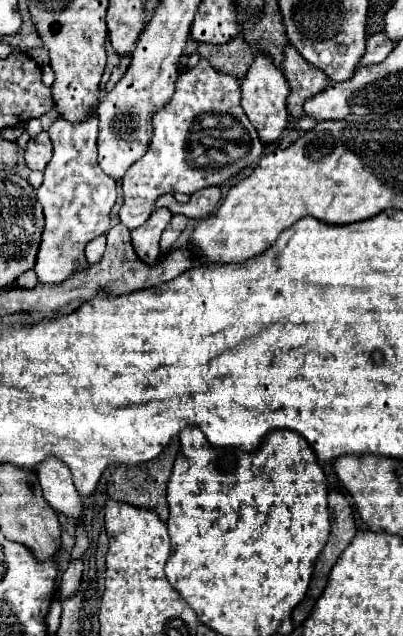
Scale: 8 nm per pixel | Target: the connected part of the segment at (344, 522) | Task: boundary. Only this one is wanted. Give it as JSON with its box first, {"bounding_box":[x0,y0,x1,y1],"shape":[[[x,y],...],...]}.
{"bounding_box":[296,491,356,615],"shape":[[[330,491],[328,501],[330,501],[330,527],[332,527],[330,529],[330,539],[328,539],[326,547],[322,549],[320,557],[316,559],[316,567],[314,567],[314,573],[312,573],[308,593],[300,601],[300,605],[296,607],[298,611],[302,611],[302,615],[310,615],[314,603],[318,601],[318,597],[322,595],[322,591],[326,587],[326,579],[330,575],[330,569],[334,567],[340,553],[348,547],[348,543],[356,535],[354,509],[352,509],[350,497],[344,495],[342,491]]]}

